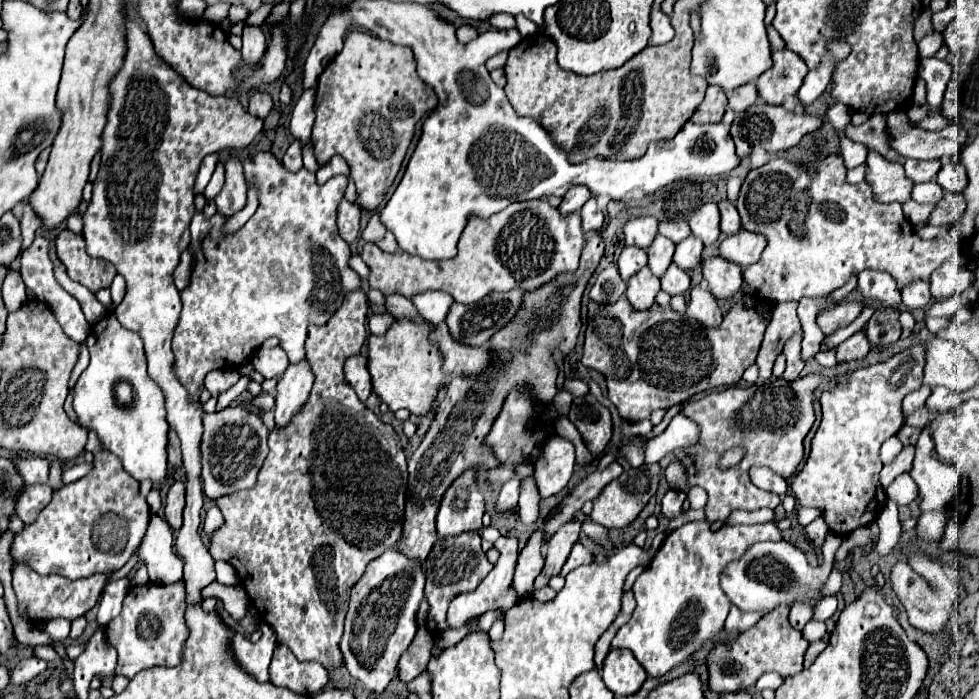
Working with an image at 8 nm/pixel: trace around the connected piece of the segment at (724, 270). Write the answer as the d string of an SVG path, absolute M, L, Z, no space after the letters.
M712 256L702 262L702 276L714 298L732 298L742 286L742 270L738 264Z

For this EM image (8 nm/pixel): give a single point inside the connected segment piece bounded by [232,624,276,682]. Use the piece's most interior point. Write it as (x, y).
(255, 658)

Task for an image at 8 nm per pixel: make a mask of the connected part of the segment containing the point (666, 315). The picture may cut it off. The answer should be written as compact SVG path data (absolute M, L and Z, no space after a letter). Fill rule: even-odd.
M622 296L614 304L588 304L588 326L582 352L582 366L598 370L606 378L608 398L616 406L620 418L624 420L646 420L658 408L672 408L686 402L700 390L712 390L720 386L734 386L744 370L756 362L768 318L764 318L756 308L746 308L736 302L726 314L720 326L704 328L674 310L662 310L658 304L644 312L636 312L632 304Z

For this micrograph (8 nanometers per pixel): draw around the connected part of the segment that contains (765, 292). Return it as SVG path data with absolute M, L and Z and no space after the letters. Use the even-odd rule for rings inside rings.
M824 156L820 160L816 178L810 178L808 172L802 170L796 162L774 158L768 164L748 172L736 206L740 212L742 228L764 234L768 238L762 258L746 268L744 282L750 286L750 290L756 290L756 294L760 294L760 298L770 304L800 300L804 296L828 296L836 288L844 286L850 274L858 274L866 268L892 274L898 282L898 288L902 290L916 278L928 280L930 274L952 254L950 244L944 236L938 236L934 240L918 238L918 234L912 230L912 224L904 218L902 206L898 202L880 204L872 198L870 184L848 184L842 156Z

